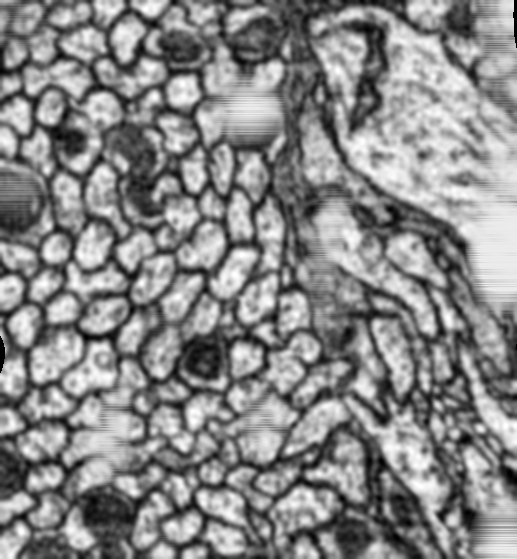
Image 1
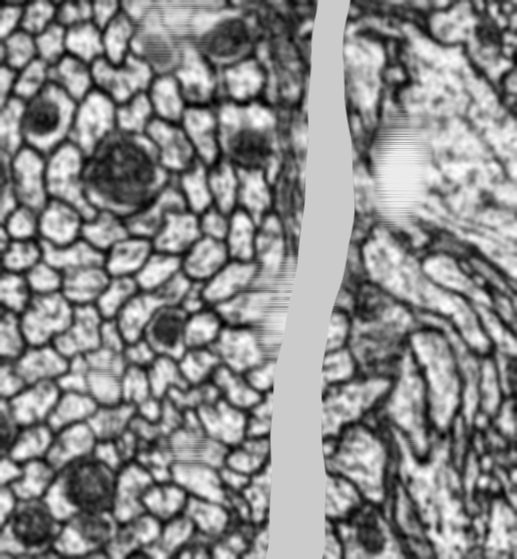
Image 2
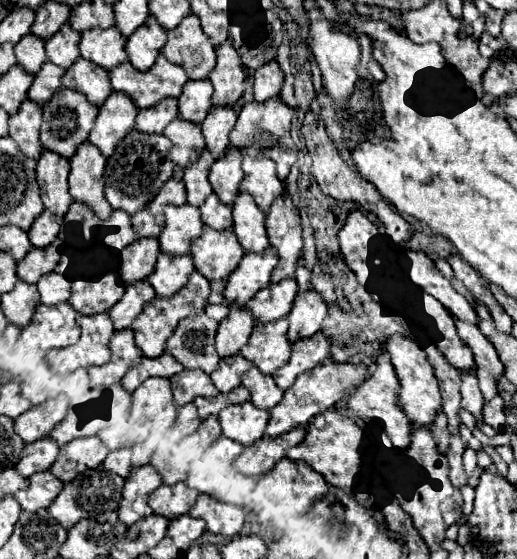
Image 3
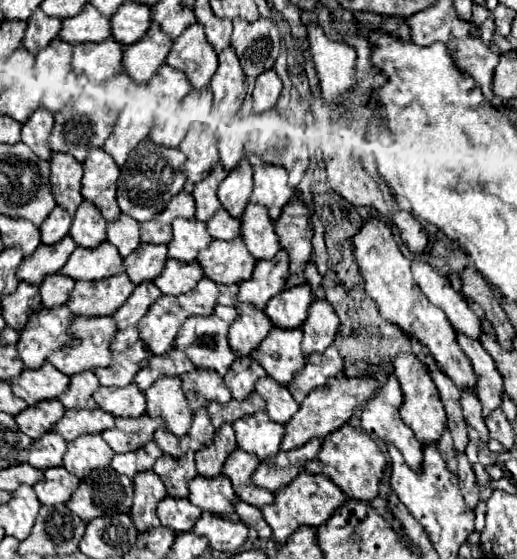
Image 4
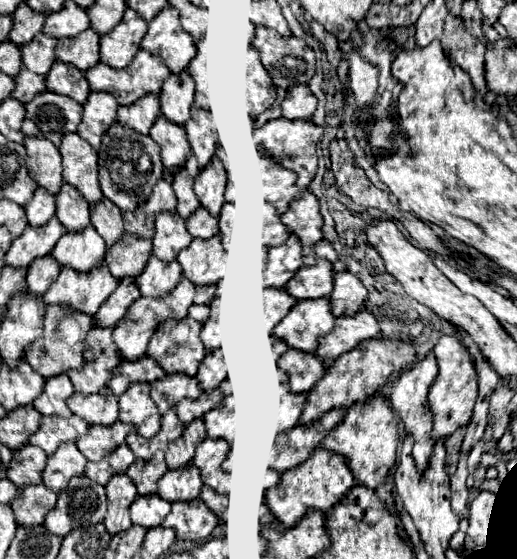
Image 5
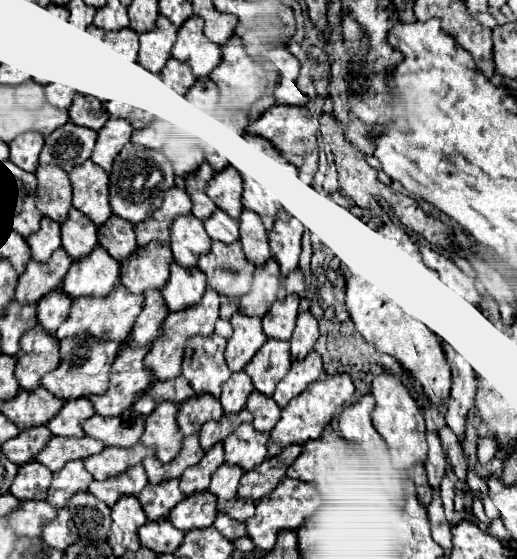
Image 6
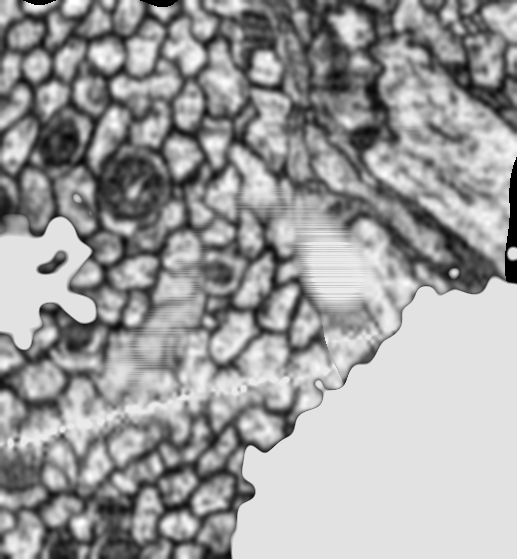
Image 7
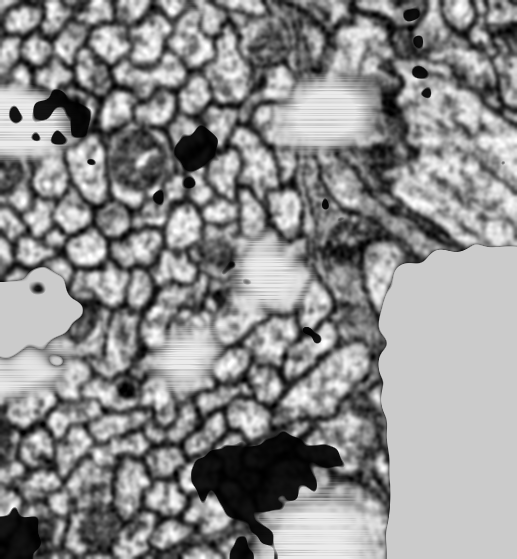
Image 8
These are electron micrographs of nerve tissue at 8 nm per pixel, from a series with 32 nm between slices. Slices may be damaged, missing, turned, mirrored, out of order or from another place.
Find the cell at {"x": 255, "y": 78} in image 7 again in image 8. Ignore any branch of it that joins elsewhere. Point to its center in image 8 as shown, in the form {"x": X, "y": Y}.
{"x": 278, "y": 83}

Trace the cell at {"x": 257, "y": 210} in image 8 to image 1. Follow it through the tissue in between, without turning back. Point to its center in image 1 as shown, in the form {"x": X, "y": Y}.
{"x": 240, "y": 227}

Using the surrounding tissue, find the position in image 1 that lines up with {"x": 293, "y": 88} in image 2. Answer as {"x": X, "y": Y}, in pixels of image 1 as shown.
{"x": 308, "y": 83}

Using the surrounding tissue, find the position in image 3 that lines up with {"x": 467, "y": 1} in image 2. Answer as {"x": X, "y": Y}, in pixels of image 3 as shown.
{"x": 444, "y": 0}

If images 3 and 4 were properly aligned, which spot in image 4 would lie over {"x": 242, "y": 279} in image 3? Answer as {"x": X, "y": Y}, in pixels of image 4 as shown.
{"x": 253, "y": 286}

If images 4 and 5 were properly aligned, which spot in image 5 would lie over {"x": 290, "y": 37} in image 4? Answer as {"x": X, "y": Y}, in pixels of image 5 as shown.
{"x": 325, "y": 61}

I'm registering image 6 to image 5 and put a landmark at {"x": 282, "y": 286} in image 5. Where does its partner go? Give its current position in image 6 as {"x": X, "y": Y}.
{"x": 258, "y": 320}

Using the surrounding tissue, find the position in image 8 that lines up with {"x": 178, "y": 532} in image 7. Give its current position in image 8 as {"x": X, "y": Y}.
{"x": 165, "y": 508}

